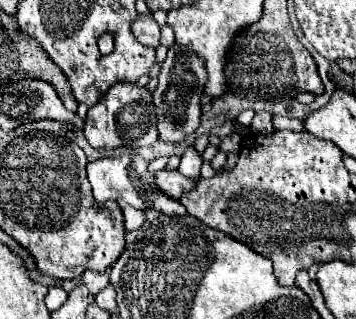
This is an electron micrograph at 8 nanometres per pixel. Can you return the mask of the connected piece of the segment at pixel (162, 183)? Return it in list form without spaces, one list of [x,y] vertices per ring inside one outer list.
[[[161,170],[155,174],[155,184],[161,192],[165,192],[169,198],[175,198],[179,200],[183,192],[189,192],[195,188],[195,180],[189,180],[185,176],[181,176],[177,170],[175,172],[167,172],[167,170]]]

